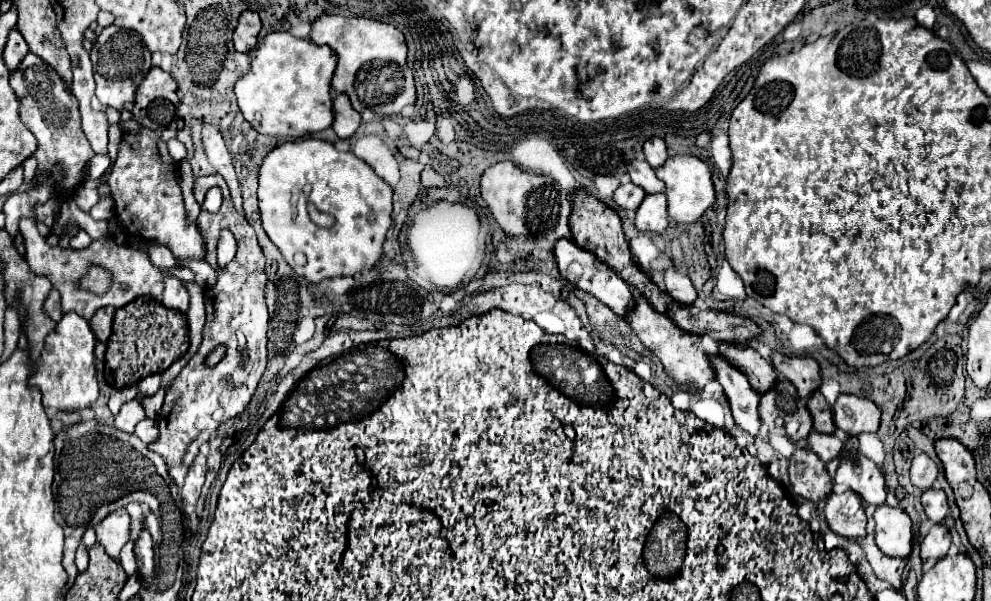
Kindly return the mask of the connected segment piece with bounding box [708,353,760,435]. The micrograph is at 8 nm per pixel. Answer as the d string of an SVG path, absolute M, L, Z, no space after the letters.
M712 353L708 355L712 369L716 371L716 379L724 387L724 393L730 401L734 421L748 433L758 435L760 431L760 417L758 417L758 401L760 395L750 387L746 375L742 375L736 367L732 367L722 355Z

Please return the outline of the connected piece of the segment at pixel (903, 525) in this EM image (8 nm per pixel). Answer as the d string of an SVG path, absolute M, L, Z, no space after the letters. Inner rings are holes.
M878 507L874 513L876 535L874 541L884 551L884 555L892 555L898 559L908 559L912 551L912 521L902 509L894 507Z

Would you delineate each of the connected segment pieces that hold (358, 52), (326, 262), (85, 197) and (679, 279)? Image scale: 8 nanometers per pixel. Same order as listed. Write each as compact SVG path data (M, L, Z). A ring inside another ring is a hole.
M322 15L312 23L310 37L316 45L328 45L338 53L338 65L332 77L332 87L338 93L344 93L336 95L334 99L332 129L336 131L338 137L348 139L356 133L362 121L360 113L364 109L372 109L374 113L382 115L398 115L406 105L416 103L414 73L408 69L406 63L408 47L404 43L404 35L394 25L366 17Z
M320 139L288 141L266 155L260 167L258 201L260 201L262 227L272 239L272 243L280 249L284 259L292 265L292 255L296 251L304 251L304 255L308 257L308 263L304 267L294 267L294 271L304 279L308 279L310 283L320 283L322 279L332 277L354 277L356 273L372 269L382 259L382 245L392 225L392 187L384 183L372 171L372 167L362 159L358 159L354 153L342 153L332 143ZM304 185L310 187L310 193L302 201ZM306 199L312 201L318 211L332 213L336 217L336 223L328 229L314 225L308 217Z
M99 179L87 180L77 189L74 200L84 212L89 212L99 201L98 190L101 184L102 182Z
M670 267L664 273L664 283L666 283L668 295L672 295L676 303L684 303L684 307L688 307L688 303L696 301L696 289L692 281L686 275L682 275L676 267Z

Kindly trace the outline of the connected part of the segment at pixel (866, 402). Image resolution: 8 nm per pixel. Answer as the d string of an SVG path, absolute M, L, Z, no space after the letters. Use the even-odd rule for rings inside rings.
M842 393L834 403L834 423L840 431L848 435L878 431L880 415L880 407L872 399L860 395Z

